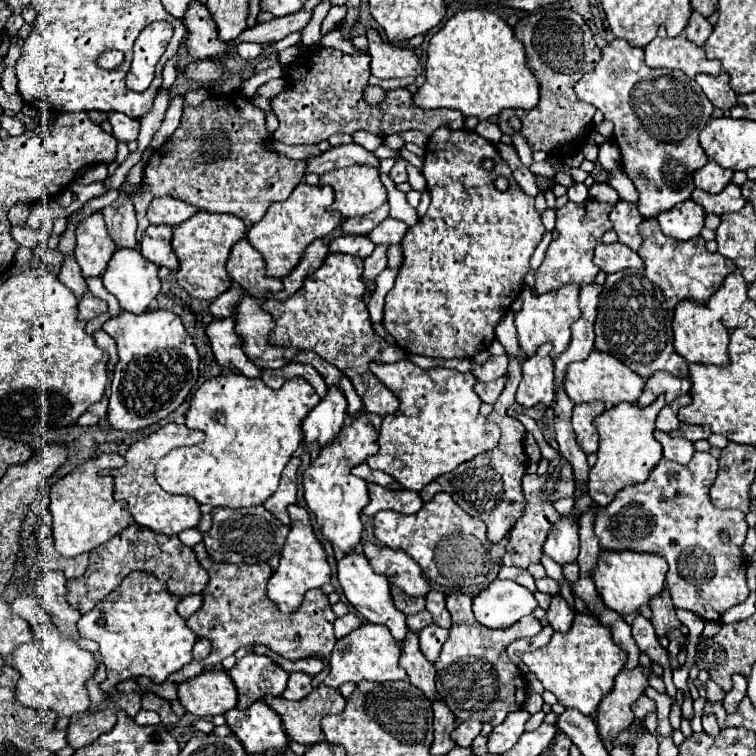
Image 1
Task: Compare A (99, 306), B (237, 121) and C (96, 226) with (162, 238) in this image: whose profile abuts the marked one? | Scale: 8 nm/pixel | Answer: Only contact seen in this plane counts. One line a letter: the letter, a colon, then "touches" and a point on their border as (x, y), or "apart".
A: apart
B: touches (143, 233)
C: apart

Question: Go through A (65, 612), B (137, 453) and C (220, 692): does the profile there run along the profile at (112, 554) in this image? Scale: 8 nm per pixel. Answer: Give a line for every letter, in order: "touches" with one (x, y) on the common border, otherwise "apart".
A: touches (67, 599)
B: touches (155, 530)
C: apart

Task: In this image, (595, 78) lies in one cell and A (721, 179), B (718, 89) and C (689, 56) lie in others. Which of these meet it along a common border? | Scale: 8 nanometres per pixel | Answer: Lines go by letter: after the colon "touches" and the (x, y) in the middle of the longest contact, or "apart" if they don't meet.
A: touches (696, 170)
B: touches (704, 92)
C: touches (665, 67)

